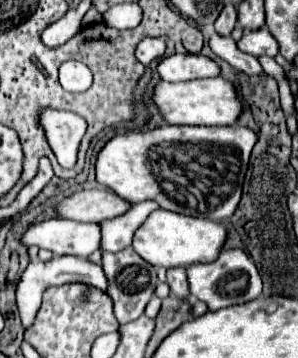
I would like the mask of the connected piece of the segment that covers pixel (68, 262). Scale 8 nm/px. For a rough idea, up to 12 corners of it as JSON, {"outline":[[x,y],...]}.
{"outline":[[76,256],[30,262],[16,288],[22,326],[46,286],[80,282],[106,292],[100,264]]}

